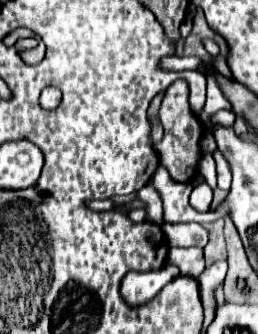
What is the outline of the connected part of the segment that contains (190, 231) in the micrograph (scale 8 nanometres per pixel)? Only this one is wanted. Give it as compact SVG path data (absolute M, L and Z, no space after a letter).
M163 223L161 229L169 245L205 247L209 243L209 231L199 223Z

